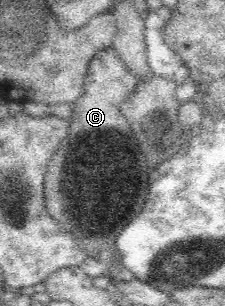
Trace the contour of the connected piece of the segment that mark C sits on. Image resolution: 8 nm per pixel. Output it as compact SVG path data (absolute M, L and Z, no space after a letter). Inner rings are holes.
M104 49L92 57L84 80L83 94L72 104L72 119L68 137L60 143L44 181L46 207L62 231L77 239L89 257L96 258L112 273L114 279L132 281L134 276L123 267L117 251L116 238L125 225L136 218L142 209L146 187L156 179L152 167L144 165L144 157L136 153L132 129L124 125L119 105L136 89L142 79L134 75L112 49ZM150 175L150 177L148 177ZM112 269L112 271L110 271Z

